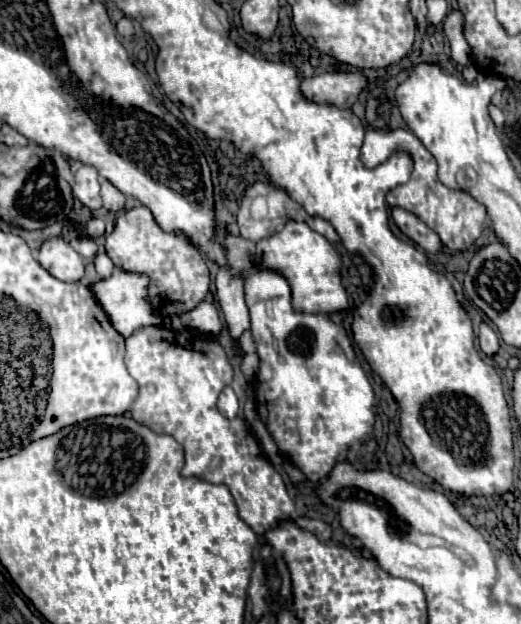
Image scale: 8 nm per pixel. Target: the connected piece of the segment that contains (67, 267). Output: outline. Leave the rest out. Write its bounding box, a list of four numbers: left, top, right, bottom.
[38,237,84,283]

